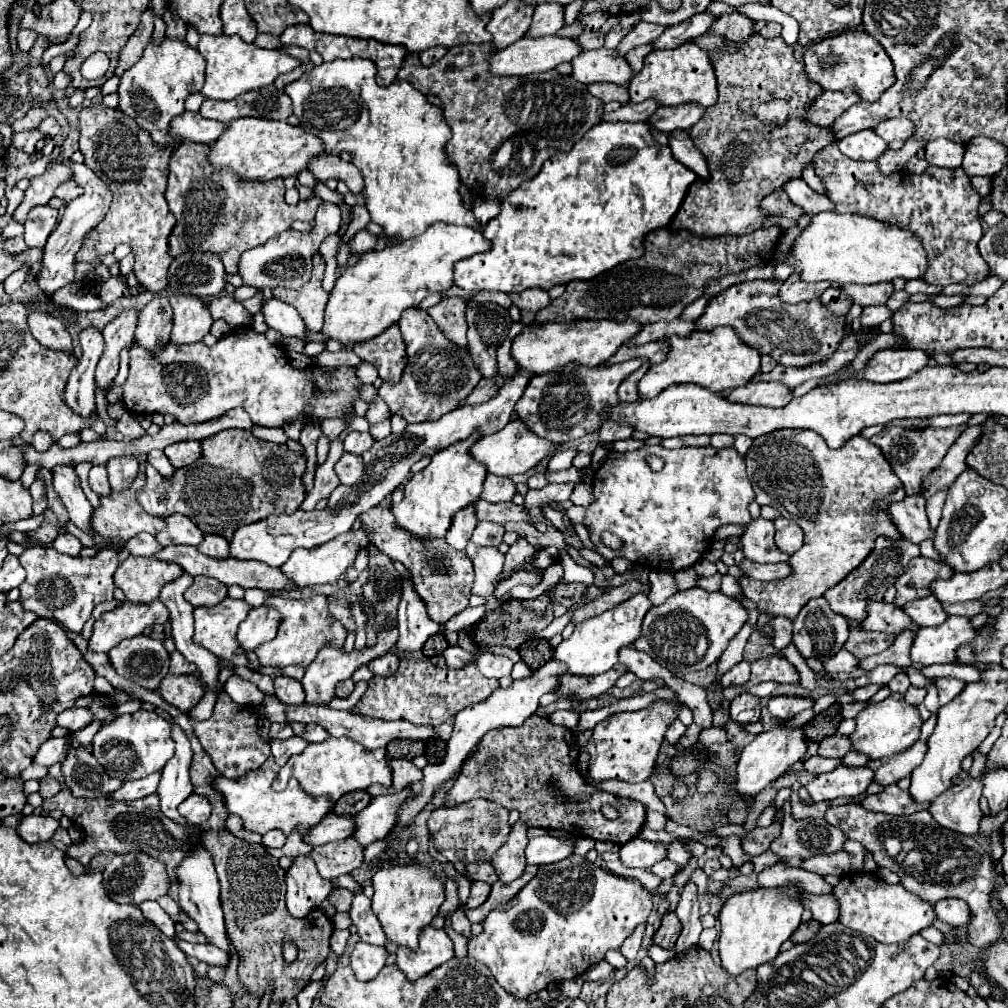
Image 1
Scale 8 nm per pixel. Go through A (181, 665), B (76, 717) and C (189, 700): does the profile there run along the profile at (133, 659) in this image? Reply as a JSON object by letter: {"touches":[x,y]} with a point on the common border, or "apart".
{"A":{"touches":[169,663]},"B":"apart","C":{"touches":[160,680]}}

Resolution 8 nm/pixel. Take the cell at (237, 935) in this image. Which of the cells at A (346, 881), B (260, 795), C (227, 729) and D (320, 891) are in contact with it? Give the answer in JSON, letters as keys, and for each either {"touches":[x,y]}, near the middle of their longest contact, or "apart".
{"A":"apart","B":{"touches":[219,794]},"C":{"touches":[202,746]},"D":{"touches":[285,901]}}

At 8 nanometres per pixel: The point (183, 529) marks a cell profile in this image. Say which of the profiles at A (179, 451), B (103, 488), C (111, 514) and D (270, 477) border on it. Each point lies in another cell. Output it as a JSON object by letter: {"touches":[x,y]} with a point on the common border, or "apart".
{"A":"apart","B":"apart","C":{"touches":[163,527]},"D":{"touches":[189,518]}}

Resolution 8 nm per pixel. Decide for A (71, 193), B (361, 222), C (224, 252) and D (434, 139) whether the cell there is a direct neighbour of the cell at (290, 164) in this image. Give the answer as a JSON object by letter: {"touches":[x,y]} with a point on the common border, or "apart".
{"A":"apart","B":"apart","C":{"touches":[235,172]},"D":{"touches":[314,135]}}

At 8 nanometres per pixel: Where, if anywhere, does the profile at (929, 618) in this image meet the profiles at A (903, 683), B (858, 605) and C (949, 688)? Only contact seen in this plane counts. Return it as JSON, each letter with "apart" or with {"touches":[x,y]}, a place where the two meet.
{"A":"apart","B":"apart","C":"apart"}

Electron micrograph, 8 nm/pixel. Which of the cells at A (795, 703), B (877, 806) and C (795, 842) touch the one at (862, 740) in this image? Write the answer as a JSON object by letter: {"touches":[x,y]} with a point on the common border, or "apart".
{"A":"apart","B":"apart","C":"apart"}

